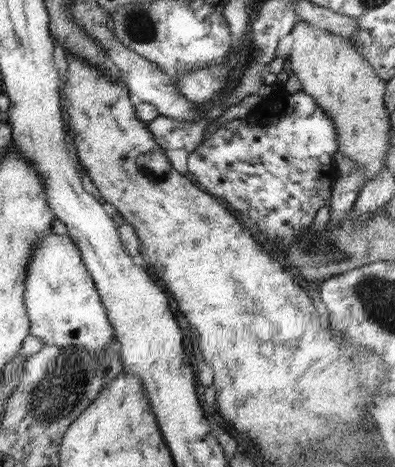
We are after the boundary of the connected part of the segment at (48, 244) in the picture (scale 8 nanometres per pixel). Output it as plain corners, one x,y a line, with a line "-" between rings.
51,232
50,234
43,236
40,240
37,240
37,242
35,242
35,248
33,248
33,253
30,257
30,262
26,269
25,305
30,321
30,334
32,334
32,336
36,336
36,338
40,338
44,345
54,345
57,346
58,349
64,348
64,346
84,346
84,348
88,350
88,354
90,354
90,356
97,358
97,356
99,356
99,354
105,350
107,345
113,341
113,338
115,338
113,326
107,317
105,306
102,304
93,278
91,277
91,274
88,272
88,269
84,264
80,249
75,245
75,242
68,235
60,235

